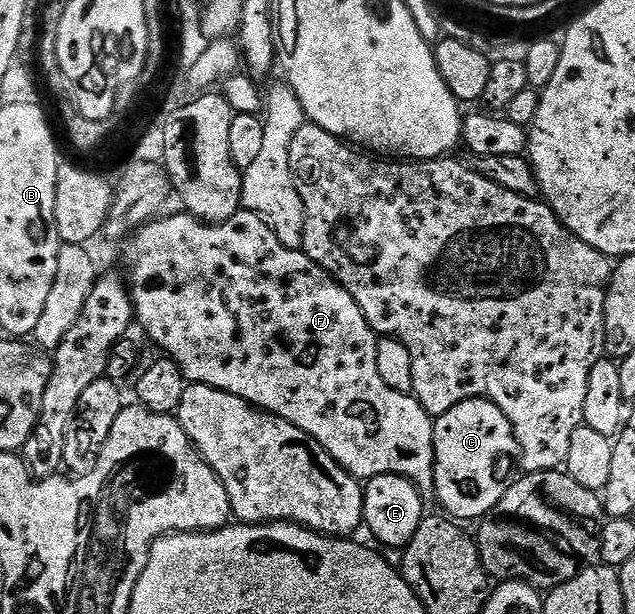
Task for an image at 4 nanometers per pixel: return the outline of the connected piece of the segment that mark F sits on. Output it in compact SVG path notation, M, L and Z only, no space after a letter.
M241 208L234 216L230 216L230 220L213 226L207 222L200 222L193 214L179 213L165 213L151 222L144 223L127 239L128 247L124 250L124 262L128 265L126 285L132 296L134 318L138 326L148 333L149 340L154 345L161 346L164 349L161 351L178 364L189 383L197 382L210 388L218 388L222 392L230 392L246 400L251 406L270 414L277 414L282 420L302 428L302 432L318 440L318 444L326 448L330 457L356 478L367 480L387 474L402 476L409 478L417 486L424 499L431 499L436 492L433 415L427 414L412 394L394 392L394 388L390 388L386 380L378 376L378 336L370 328L366 316L362 316L362 308L354 304L354 296L350 296L350 292L339 286L321 266L314 264L314 260L310 260L310 256L304 253L303 249L286 248L282 240L278 240L278 236L274 236L274 232L270 232L270 228L254 212Z

